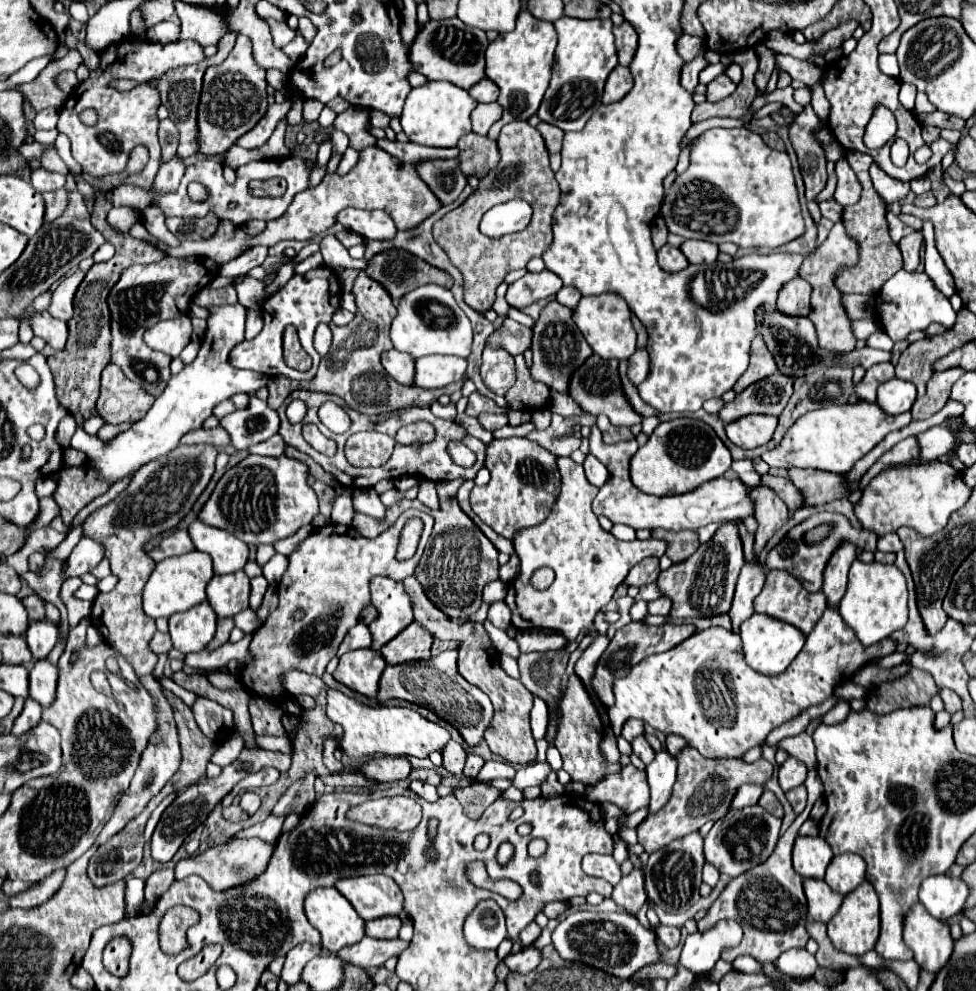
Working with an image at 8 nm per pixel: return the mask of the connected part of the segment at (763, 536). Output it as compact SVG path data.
M771 487L751 489L751 499L755 501L755 519L759 521L759 529L755 533L755 553L759 553L767 539L787 521L787 505L783 505Z

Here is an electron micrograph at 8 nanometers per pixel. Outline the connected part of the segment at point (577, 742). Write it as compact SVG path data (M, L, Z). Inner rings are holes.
M571 675L569 685L561 699L561 723L555 737L555 747L563 757L563 769L571 775L571 781L579 781L583 785L595 785L595 781L603 781L603 777L617 773L621 765L607 763L601 755L599 743L603 739L603 725L599 719L597 709L593 707L583 683L577 675Z

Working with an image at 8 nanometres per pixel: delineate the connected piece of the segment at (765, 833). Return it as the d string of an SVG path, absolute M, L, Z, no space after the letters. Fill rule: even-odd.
M759 805L733 809L723 819L719 819L711 827L709 835L705 837L705 859L713 863L721 873L729 877L737 877L747 869L767 861L767 857L773 853L777 845L779 827L781 827L781 819L773 817Z

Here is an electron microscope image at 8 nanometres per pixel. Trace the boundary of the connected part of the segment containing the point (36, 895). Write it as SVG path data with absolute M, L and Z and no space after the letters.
M57 869L55 873L51 873L49 877L45 877L39 885L35 885L35 887L23 891L23 893L11 895L9 897L9 907L29 909L29 907L37 907L37 905L45 903L47 899L51 899L55 895L55 891L59 889L63 877L65 877L65 869Z

